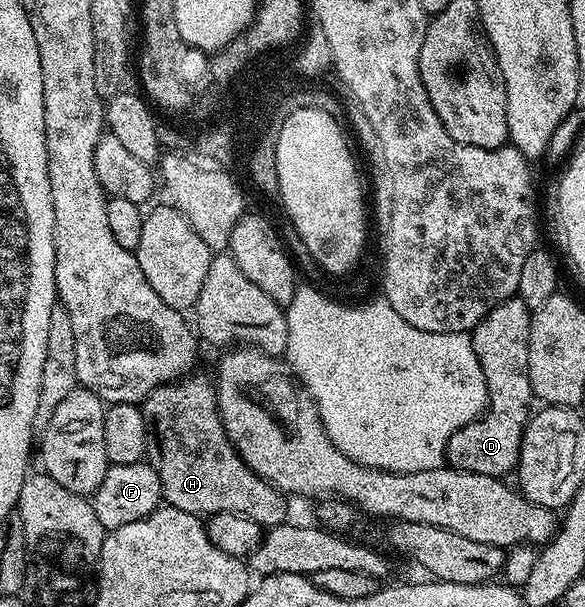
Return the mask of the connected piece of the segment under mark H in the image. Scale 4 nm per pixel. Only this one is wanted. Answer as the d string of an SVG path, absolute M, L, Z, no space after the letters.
M190 373L173 383L156 387L144 403L140 404L143 421L149 426L145 454L155 473L159 473L162 500L168 506L183 509L192 515L239 513L243 517L251 517L251 521L255 521L263 529L279 526L290 518L290 500L263 477L255 474L239 457L233 443L225 435L223 421L217 412L217 392L210 376L208 379L205 375L197 374Z

